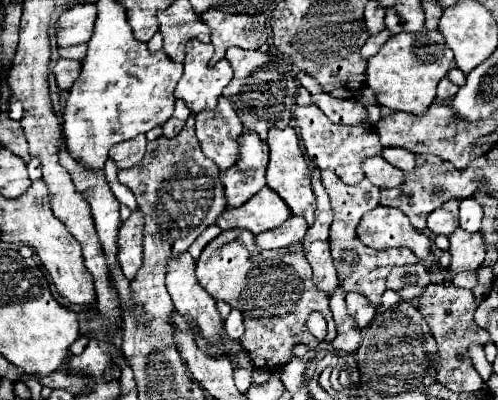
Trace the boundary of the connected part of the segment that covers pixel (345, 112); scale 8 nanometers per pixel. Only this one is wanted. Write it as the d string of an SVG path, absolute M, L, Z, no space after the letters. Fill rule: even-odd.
M294 68L296 78L300 80L300 84L312 94L314 104L334 122L334 124L346 124L346 126L354 126L354 124L362 124L362 122L370 122L368 118L368 110L358 102L358 100L340 100L334 98L326 92L322 92L322 88L318 86L318 82L314 82L314 78L310 78L308 74L304 74L300 68Z

